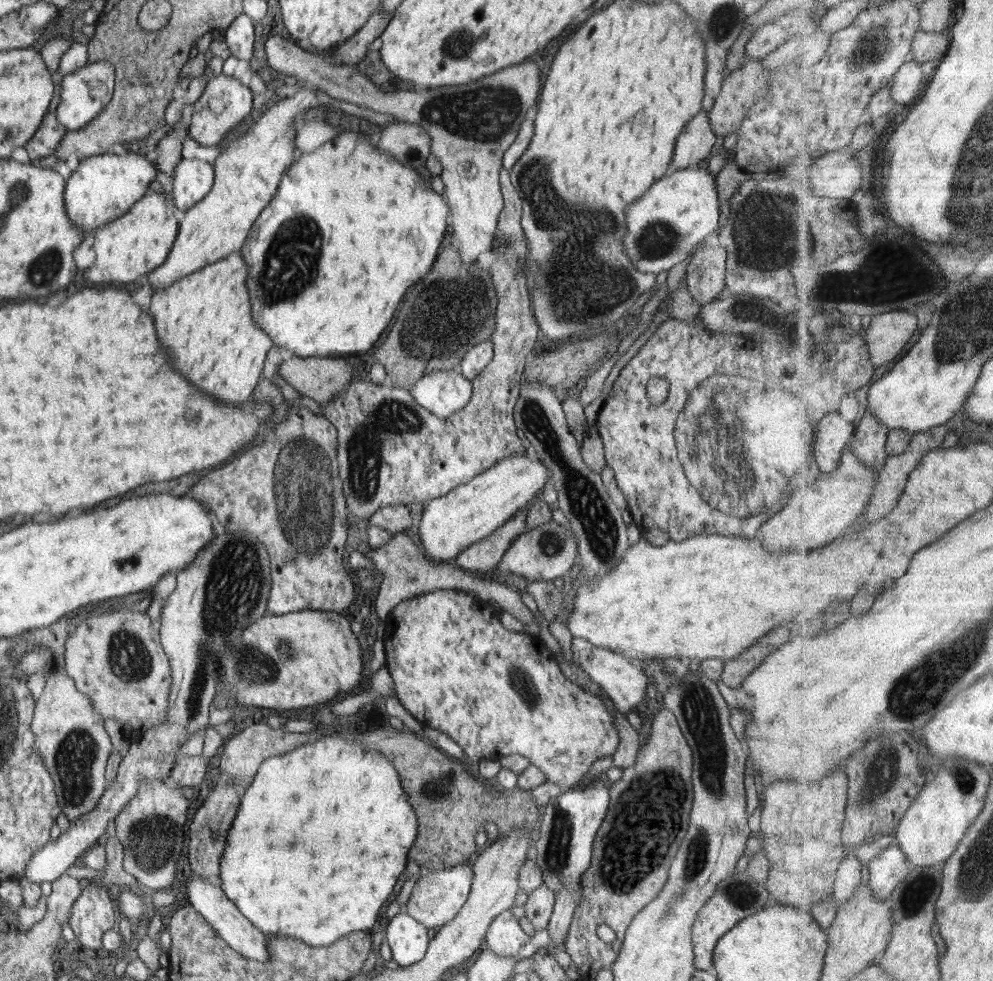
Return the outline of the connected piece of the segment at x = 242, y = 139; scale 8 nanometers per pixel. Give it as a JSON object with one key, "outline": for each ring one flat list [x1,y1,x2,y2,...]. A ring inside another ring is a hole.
{"outline":[[294,88,294,92,282,94,278,102,266,109,264,113,258,117,248,131,240,136,237,140,230,141,226,148,220,153,212,166,215,172,214,183,210,193,200,203,192,206,184,214,184,220,179,223,179,231,176,241,174,242,171,252,167,256,162,266,154,269,148,274,148,282,153,290,162,290,168,288,169,284,176,282,183,276,188,276,206,265,214,264,216,261,230,256,234,252,241,252,248,238,248,233,255,223,255,220,260,217,262,210,272,201,276,195,278,186,282,181,284,171,298,158,298,154,294,149,294,139,296,120,302,117,302,110,315,104,315,98,312,98,312,89]]}

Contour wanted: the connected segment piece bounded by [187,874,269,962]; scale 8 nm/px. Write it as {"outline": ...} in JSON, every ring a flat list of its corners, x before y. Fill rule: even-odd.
{"outline":[[192,874,187,881,187,894,191,905,234,951,257,961,264,962,269,959,266,936,263,936,260,930,238,910,238,907,225,895,219,885,212,884,209,880]]}

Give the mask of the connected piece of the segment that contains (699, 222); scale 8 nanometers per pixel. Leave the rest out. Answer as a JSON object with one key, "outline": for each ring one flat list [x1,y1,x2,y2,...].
{"outline":[[682,168,671,170,664,174,650,189,636,202,628,206,626,211,626,224,628,224,628,234,624,236,624,246,626,246,626,257,634,268,647,274,660,274,674,268,676,264,685,261,692,252,702,246,706,236,710,236,720,223,720,197,716,191,716,178,709,175,707,169]]}

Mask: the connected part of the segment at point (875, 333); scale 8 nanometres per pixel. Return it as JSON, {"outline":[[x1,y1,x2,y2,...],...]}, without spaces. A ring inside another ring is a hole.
{"outline":[[910,310,873,315,872,320,871,327,866,331,867,342,873,356,871,359,878,367,896,360,920,328,918,316]]}

